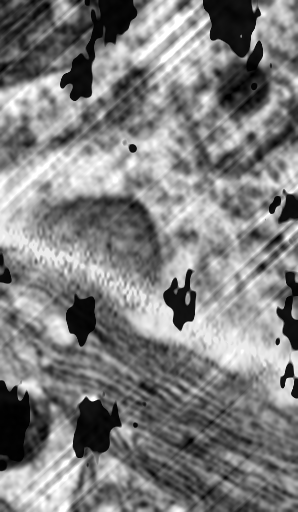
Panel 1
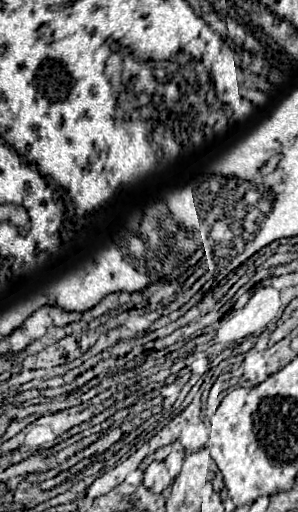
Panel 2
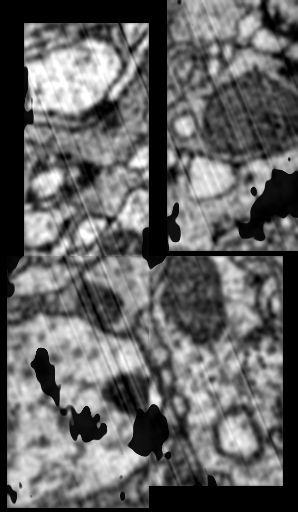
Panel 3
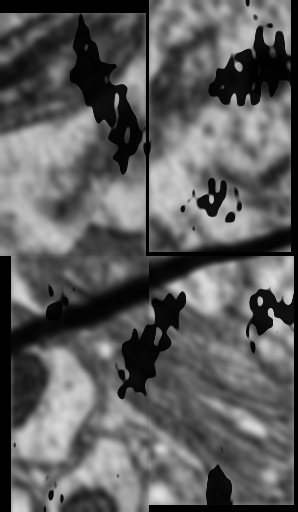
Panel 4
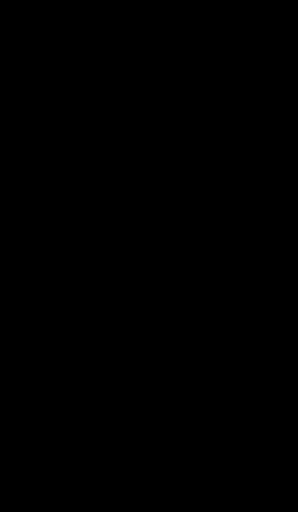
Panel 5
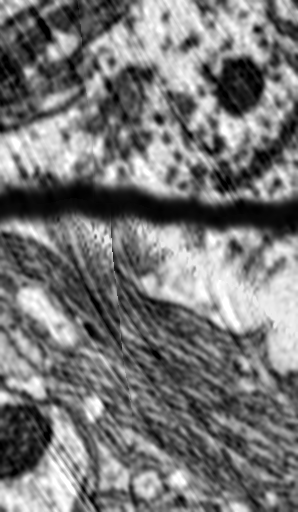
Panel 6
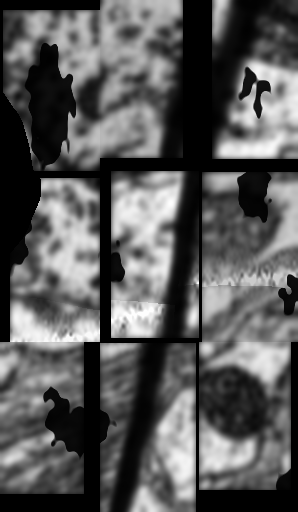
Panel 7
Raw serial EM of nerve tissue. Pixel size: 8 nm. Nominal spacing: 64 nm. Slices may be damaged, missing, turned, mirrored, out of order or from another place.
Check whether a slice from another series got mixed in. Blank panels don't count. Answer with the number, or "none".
3

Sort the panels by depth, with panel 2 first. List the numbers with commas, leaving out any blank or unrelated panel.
2, 4, 7, 6, 1

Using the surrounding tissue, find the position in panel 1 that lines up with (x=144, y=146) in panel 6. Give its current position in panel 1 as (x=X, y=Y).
(x=149, y=133)

